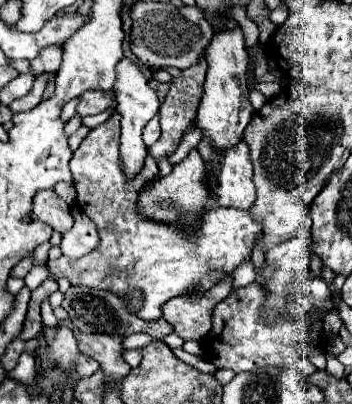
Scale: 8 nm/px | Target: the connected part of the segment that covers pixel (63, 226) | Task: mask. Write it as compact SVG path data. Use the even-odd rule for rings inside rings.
M52 189L38 191L34 195L32 205L34 205L34 215L60 233L66 233L66 229L70 229L74 223L68 203L64 203Z

